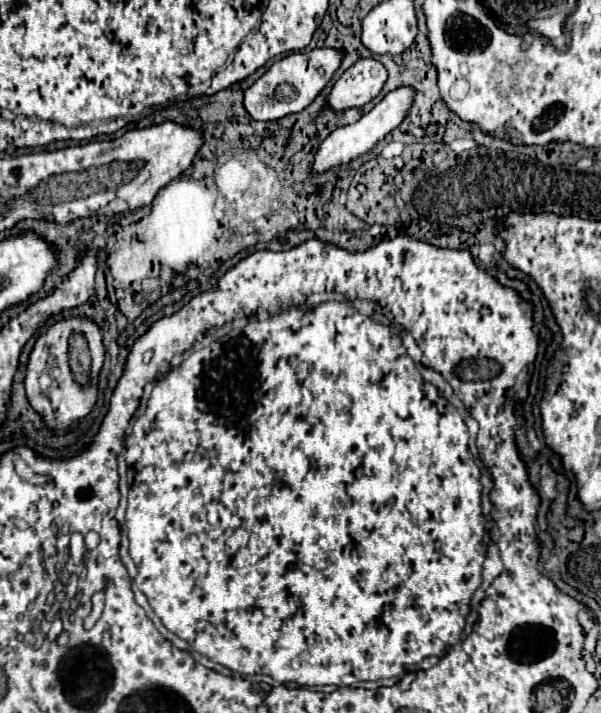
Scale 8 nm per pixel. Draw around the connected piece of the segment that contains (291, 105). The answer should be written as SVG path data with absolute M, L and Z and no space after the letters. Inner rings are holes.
M315 48L309 52L289 54L277 60L247 92L245 108L253 120L279 120L287 114L305 110L329 84L331 76L337 72L343 60L343 50L337 48Z

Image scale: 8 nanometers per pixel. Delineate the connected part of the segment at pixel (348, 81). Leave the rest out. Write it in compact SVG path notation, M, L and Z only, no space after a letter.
M361 58L337 80L331 94L327 96L327 104L337 112L361 108L381 92L385 80L387 70L381 62L373 58Z

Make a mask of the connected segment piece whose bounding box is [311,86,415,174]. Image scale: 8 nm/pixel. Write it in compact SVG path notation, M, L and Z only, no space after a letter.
M399 86L395 90L391 90L379 104L373 106L371 112L363 114L355 124L349 124L349 126L341 126L337 130L333 130L317 148L315 156L313 156L313 164L311 164L311 172L313 174L321 174L321 172L327 172L331 168L337 168L337 166L345 166L349 164L353 158L357 156L363 156L367 154L369 150L373 150L379 140L383 140L391 130L395 130L403 118L409 114L409 108L415 100L415 88L413 86Z

